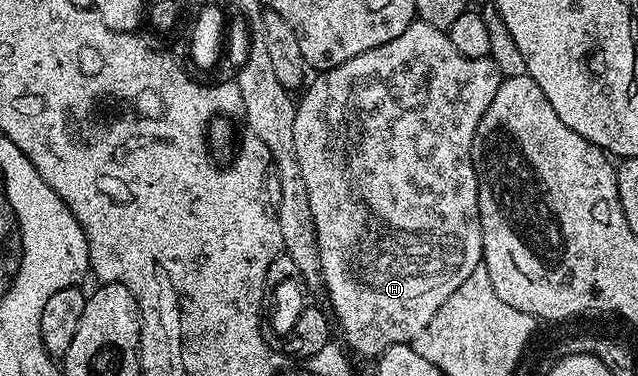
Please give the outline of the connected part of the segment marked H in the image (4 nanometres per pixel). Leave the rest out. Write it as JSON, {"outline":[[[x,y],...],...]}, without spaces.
{"outline":[[[415,20],[402,34],[395,36],[395,40],[391,40],[385,46],[371,48],[367,52],[363,52],[335,68],[318,73],[316,75],[317,79],[314,82],[312,79],[304,87],[303,93],[300,95],[302,98],[299,98],[297,111],[295,112],[295,156],[299,160],[299,172],[303,176],[303,181],[307,183],[307,200],[311,204],[311,216],[315,222],[315,236],[319,244],[319,264],[321,265],[323,290],[324,293],[329,293],[330,307],[328,306],[328,309],[331,311],[332,317],[335,319],[335,322],[335,317],[337,317],[337,322],[341,325],[342,332],[345,333],[346,341],[344,340],[344,343],[349,348],[351,346],[353,349],[358,350],[361,354],[376,356],[382,354],[389,346],[412,343],[413,339],[419,336],[419,332],[423,332],[423,328],[427,328],[427,324],[431,324],[431,316],[435,316],[435,312],[439,312],[439,308],[443,308],[443,303],[447,301],[447,296],[451,296],[451,292],[455,292],[455,288],[459,288],[459,284],[463,284],[463,280],[467,280],[467,276],[471,276],[471,272],[475,272],[475,268],[482,265],[481,217],[479,216],[479,204],[477,203],[477,173],[473,167],[473,137],[479,128],[479,120],[483,120],[483,112],[487,112],[487,104],[491,104],[491,100],[495,100],[495,92],[499,88],[503,77],[503,71],[493,61],[492,57],[468,58],[463,56],[459,52],[459,48],[455,48],[455,44],[451,44],[446,31],[436,30],[431,28],[431,24]]]}

